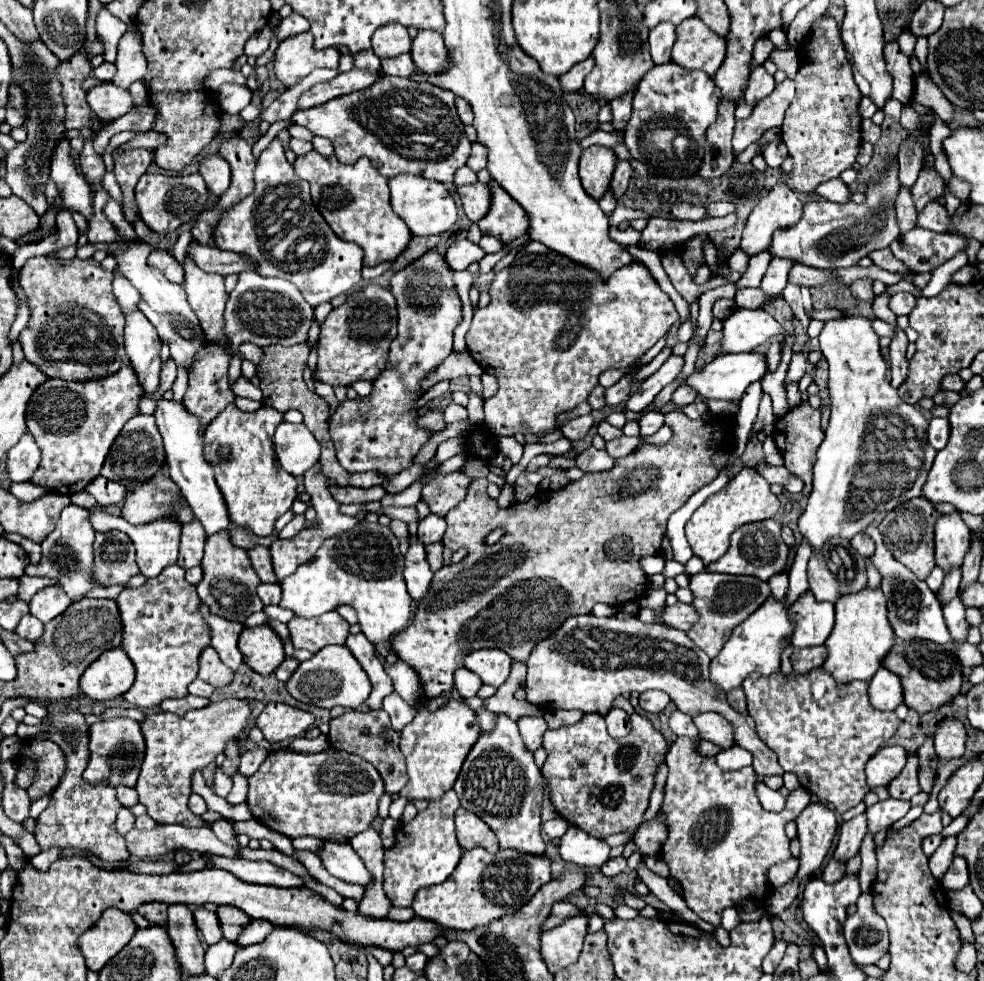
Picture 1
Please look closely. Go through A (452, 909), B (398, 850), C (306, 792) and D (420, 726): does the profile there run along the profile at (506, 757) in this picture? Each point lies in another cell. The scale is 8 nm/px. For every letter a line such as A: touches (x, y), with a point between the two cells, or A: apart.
A: touches (522, 852)
B: touches (457, 796)
C: apart
D: touches (464, 760)

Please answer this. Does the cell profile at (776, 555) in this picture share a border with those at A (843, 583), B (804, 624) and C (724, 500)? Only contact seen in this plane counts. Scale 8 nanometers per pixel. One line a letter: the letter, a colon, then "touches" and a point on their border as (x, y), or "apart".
A: apart
B: apart
C: touches (734, 531)

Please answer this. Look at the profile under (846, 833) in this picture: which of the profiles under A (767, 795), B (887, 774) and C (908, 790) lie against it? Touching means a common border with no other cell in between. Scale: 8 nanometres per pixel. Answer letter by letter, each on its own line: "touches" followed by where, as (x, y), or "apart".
A: apart
B: apart
C: apart

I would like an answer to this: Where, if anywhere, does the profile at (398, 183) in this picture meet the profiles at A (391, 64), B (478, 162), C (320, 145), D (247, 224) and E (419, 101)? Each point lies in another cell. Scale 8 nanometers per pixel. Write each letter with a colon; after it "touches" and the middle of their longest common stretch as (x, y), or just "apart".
A: apart
B: apart
C: apart
D: apart
E: touches (418, 175)

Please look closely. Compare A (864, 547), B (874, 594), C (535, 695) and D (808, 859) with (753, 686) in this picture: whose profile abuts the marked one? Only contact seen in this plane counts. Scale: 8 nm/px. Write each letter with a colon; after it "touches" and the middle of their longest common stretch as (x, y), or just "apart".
A: apart
B: touches (840, 682)
C: touches (765, 743)
D: touches (828, 805)

